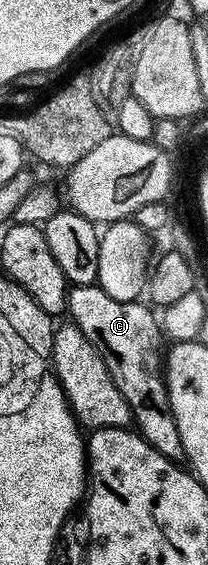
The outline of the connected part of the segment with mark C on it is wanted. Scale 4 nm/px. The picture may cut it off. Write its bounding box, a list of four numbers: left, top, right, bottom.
[66,284,185,462]

